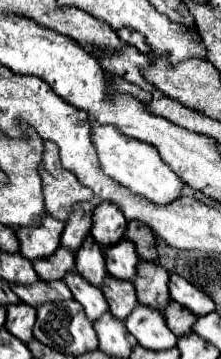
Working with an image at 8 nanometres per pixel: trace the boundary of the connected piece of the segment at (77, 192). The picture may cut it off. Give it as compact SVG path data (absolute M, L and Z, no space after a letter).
M45 142L45 154L43 154L43 168L41 168L41 178L43 178L43 196L45 196L45 212L61 222L65 222L75 204L89 202L95 206L95 196L91 190L85 190L69 174L61 162L57 162L57 146L53 142Z

